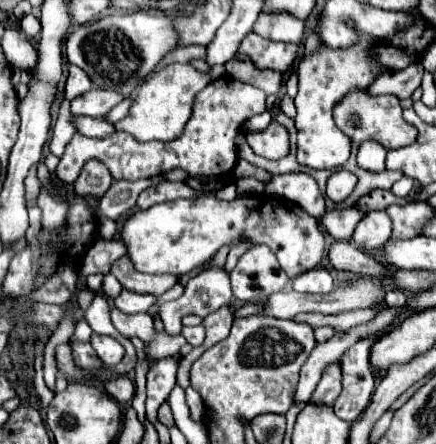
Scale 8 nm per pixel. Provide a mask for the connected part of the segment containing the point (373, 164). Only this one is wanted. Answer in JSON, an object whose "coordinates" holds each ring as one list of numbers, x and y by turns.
{"coordinates":[[375,141,361,143,359,145,359,153,357,153,357,165,361,169,379,173,379,171,385,169,385,153,387,153,387,149,377,145]]}

